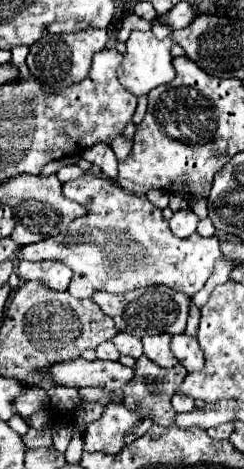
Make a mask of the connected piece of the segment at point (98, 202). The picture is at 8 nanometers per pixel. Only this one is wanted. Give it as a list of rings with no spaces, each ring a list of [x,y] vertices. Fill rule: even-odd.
[[[84,175],[64,183],[64,195],[80,201],[80,205],[88,209],[88,217],[72,221],[64,235],[24,245],[18,251],[18,259],[48,259],[70,267],[74,277],[68,293],[74,297],[90,297],[96,291],[128,293],[152,285],[166,285],[194,297],[212,275],[216,259],[222,257],[216,237],[202,237],[198,233],[186,239],[176,237],[162,217],[162,209],[154,207],[148,197],[138,197],[120,189],[110,179]]]

